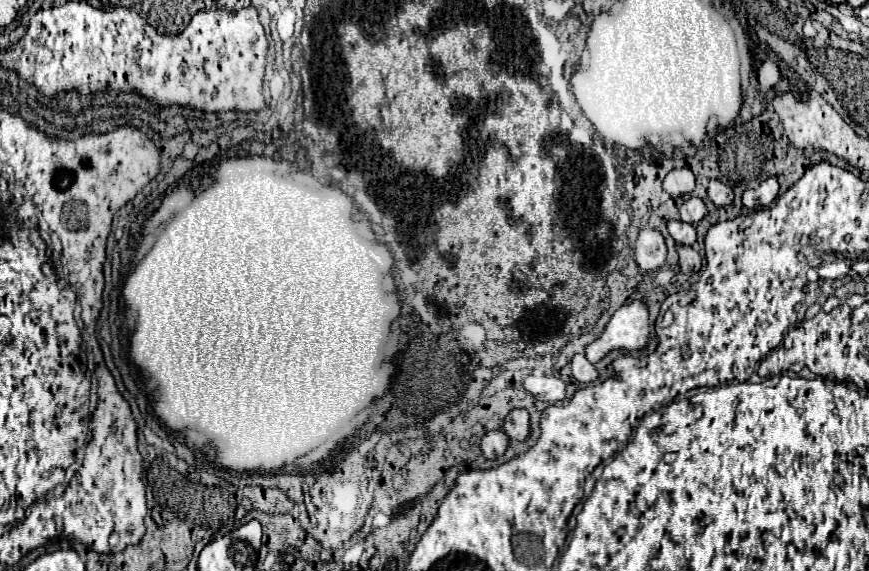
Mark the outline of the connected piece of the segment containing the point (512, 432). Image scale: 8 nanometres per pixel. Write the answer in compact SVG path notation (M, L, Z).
M513 409L505 419L503 431L515 441L525 441L529 437L529 433L531 433L529 413L525 409Z

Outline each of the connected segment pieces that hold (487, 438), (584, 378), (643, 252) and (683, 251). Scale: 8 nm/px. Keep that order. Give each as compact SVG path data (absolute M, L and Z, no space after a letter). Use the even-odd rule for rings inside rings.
M501 429L489 431L489 433L485 433L481 437L481 443L479 445L481 445L481 451L483 451L483 455L487 459L497 459L497 457L501 457L507 451L509 437Z
M575 355L573 361L571 361L571 371L573 371L573 377L579 381L579 383L591 383L599 377L597 369L593 363L587 361L585 355Z
M643 229L635 243L635 261L643 271L655 271L665 265L665 239L657 229Z
M679 247L679 267L683 273L697 273L701 269L701 255L695 247Z

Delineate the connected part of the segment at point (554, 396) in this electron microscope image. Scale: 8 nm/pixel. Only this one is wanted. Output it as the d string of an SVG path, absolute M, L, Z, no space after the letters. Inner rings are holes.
M529 375L523 381L525 389L533 393L537 399L547 403L557 403L565 399L565 387L567 383L559 377L545 377L545 375Z

